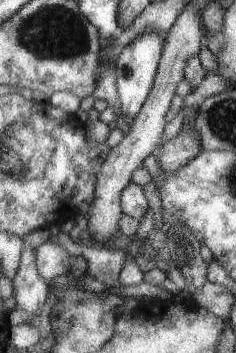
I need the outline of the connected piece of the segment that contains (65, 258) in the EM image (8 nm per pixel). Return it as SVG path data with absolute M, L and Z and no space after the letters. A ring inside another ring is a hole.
M49 240L37 246L34 252L34 260L37 262L39 275L46 281L67 273L73 263L73 257L69 256L55 242L49 242Z

